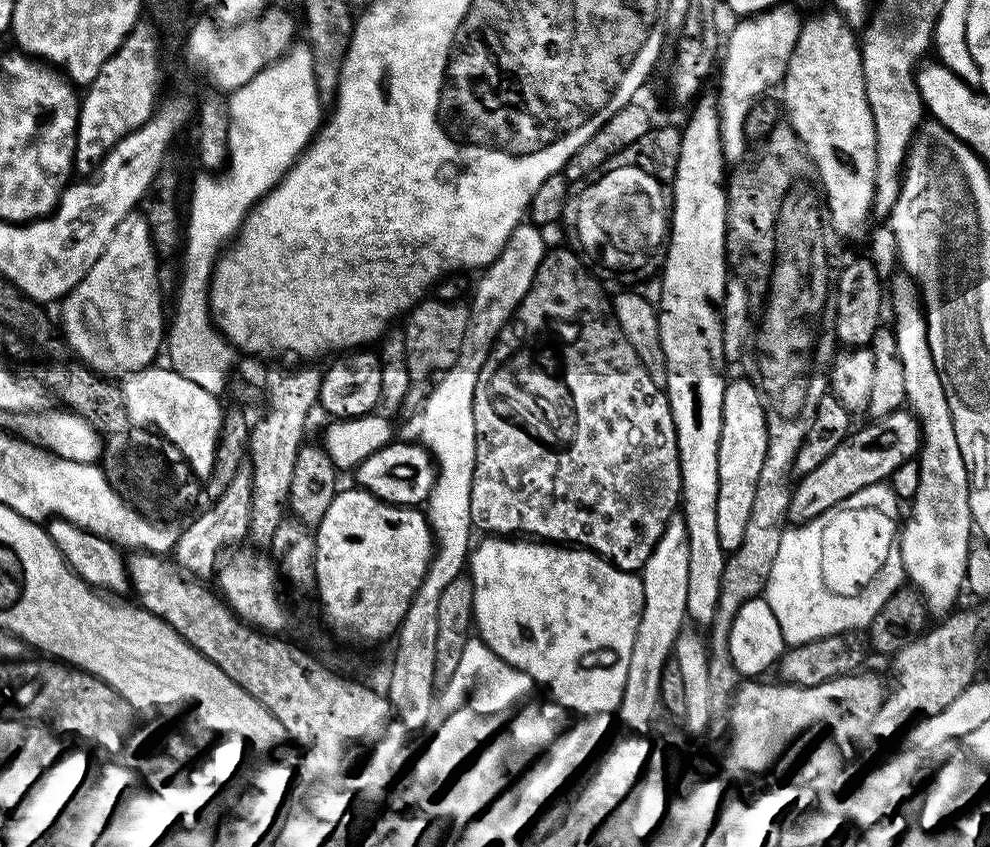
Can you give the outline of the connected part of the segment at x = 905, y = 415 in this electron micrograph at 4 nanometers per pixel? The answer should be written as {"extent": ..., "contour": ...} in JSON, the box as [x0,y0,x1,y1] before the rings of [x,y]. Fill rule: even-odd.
{"extent":[787,408,922,525],"contour":[[[899,408],[868,424],[870,425],[849,433],[817,469],[799,477],[788,507],[787,521],[791,525],[807,524],[850,494],[857,493],[868,485],[887,481],[902,462],[913,459],[919,453],[922,439],[920,426],[916,417],[907,409]]]}

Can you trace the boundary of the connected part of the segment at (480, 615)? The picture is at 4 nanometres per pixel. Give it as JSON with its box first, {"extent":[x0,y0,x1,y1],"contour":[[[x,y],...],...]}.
{"extent":[466,535,643,717],"contour":[[[489,535],[471,549],[466,565],[467,575],[472,582],[472,619],[475,631],[484,644],[509,666],[517,668],[531,678],[540,688],[544,687],[561,709],[569,708],[577,712],[577,717],[604,716],[607,712],[615,713],[623,700],[627,670],[630,667],[631,651],[634,647],[635,630],[638,629],[640,612],[643,609],[643,582],[634,572],[616,568],[597,552],[590,552],[579,546],[565,546],[560,542],[541,542],[536,538],[501,538]]]}

